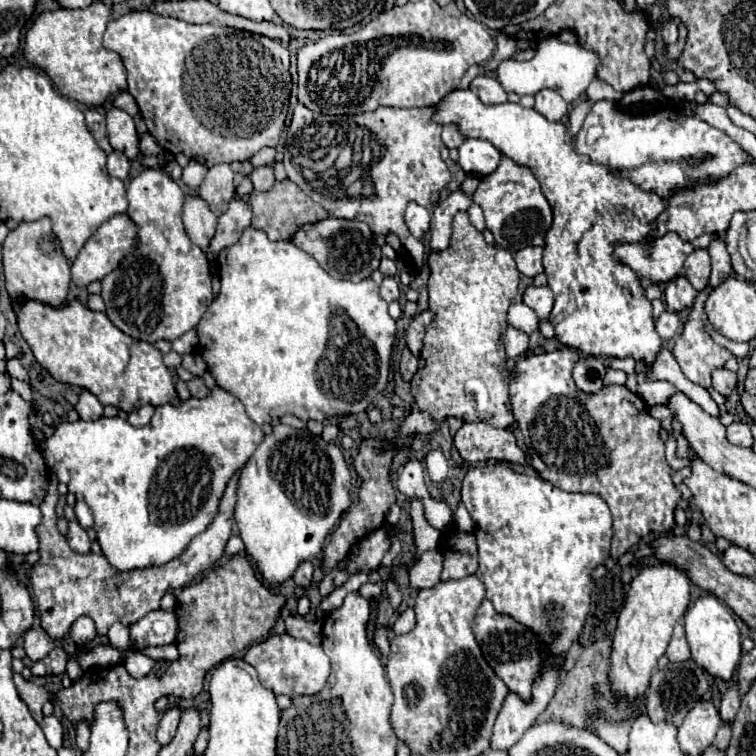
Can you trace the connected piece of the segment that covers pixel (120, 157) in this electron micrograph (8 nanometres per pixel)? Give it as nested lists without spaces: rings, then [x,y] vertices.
[[[112,151],[112,153],[108,155],[108,173],[110,173],[112,177],[126,179],[128,173],[130,173],[130,163],[132,163],[132,161],[130,161],[124,153]]]

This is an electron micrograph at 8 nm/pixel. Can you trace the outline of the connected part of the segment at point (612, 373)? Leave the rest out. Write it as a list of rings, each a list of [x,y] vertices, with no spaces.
[[[616,369],[606,371],[604,385],[624,385],[624,383],[626,383],[626,373],[624,371],[616,371]]]

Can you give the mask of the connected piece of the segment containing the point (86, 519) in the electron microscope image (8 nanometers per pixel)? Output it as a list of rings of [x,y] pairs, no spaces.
[[[76,503],[74,511],[76,511],[76,519],[78,519],[78,523],[80,523],[84,529],[90,529],[94,521],[92,521],[92,513],[90,513],[88,505],[86,505],[86,503]]]

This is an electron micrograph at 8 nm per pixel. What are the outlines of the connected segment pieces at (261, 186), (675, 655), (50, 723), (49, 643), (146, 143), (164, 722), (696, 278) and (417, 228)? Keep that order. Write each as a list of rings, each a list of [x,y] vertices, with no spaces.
[[[264,165],[264,167],[256,167],[250,173],[250,179],[254,183],[256,191],[268,191],[274,185],[274,173],[272,173],[272,165]]]
[[[682,621],[674,627],[674,635],[672,635],[672,641],[668,645],[666,657],[670,661],[674,661],[674,663],[690,659],[690,649],[688,649],[688,643],[686,643],[686,637],[684,637],[684,625],[682,625]]]
[[[50,715],[50,717],[44,717],[44,721],[42,721],[40,725],[42,725],[42,731],[44,731],[50,747],[60,749],[60,747],[62,747],[62,739],[64,739],[62,723],[60,723],[54,715]]]
[[[28,629],[24,635],[24,651],[32,661],[40,661],[48,651],[52,651],[54,641],[44,633],[36,629]]]
[[[146,135],[140,139],[140,151],[142,151],[142,155],[156,155],[160,151],[160,147],[150,135]]]
[[[180,709],[164,711],[164,715],[160,719],[160,725],[158,725],[158,741],[160,741],[160,745],[168,745],[174,739],[180,715],[182,715]]]
[[[696,249],[692,255],[686,257],[684,275],[694,285],[696,291],[702,291],[710,279],[710,255],[708,249]]]
[[[408,203],[404,219],[416,239],[422,239],[430,229],[430,211],[426,207],[420,207],[418,203]]]

